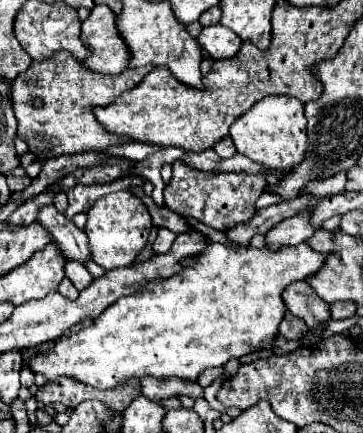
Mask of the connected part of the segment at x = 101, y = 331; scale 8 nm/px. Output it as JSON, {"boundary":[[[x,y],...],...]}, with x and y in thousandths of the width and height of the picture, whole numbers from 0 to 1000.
{"boundary":[[[579,559],[573,573],[551,587],[551,591],[529,591],[529,596],[507,596],[501,600],[501,628],[468,637],[468,642],[430,642],[424,651],[402,656],[391,670],[358,679],[358,684],[336,684],[331,693],[320,693],[309,707],[298,707],[242,758],[220,762],[215,771],[193,771],[193,781],[160,781],[154,785],[154,799],[138,808],[138,813],[110,813],[105,822],[94,822],[83,831],[83,845],[94,859],[116,859],[127,868],[127,878],[154,878],[160,868],[193,868],[193,873],[209,873],[231,887],[248,887],[259,896],[309,896],[320,891],[325,882],[342,882],[364,868],[375,873],[402,873],[408,864],[424,868],[424,873],[452,873],[452,868],[490,868],[490,873],[518,873],[518,878],[540,878],[567,850],[590,850],[590,845],[617,845],[634,827],[667,827],[678,818],[694,818],[694,813],[711,813],[722,804],[749,804],[755,785],[771,776],[766,758],[771,758],[771,744],[782,739],[782,730],[793,725],[793,711],[788,711],[788,697],[777,693],[777,674],[788,670],[788,661],[799,661],[804,651],[821,651],[821,647],[843,647],[854,642],[860,633],[871,633],[887,610],[898,605],[898,591],[904,587],[882,587],[871,577],[854,573],[848,559],[832,559],[821,568],[777,568],[766,577],[744,577],[733,568],[722,573],[700,573],[689,564],[678,568],[650,568],[650,577],[606,564],[606,559]]]}

